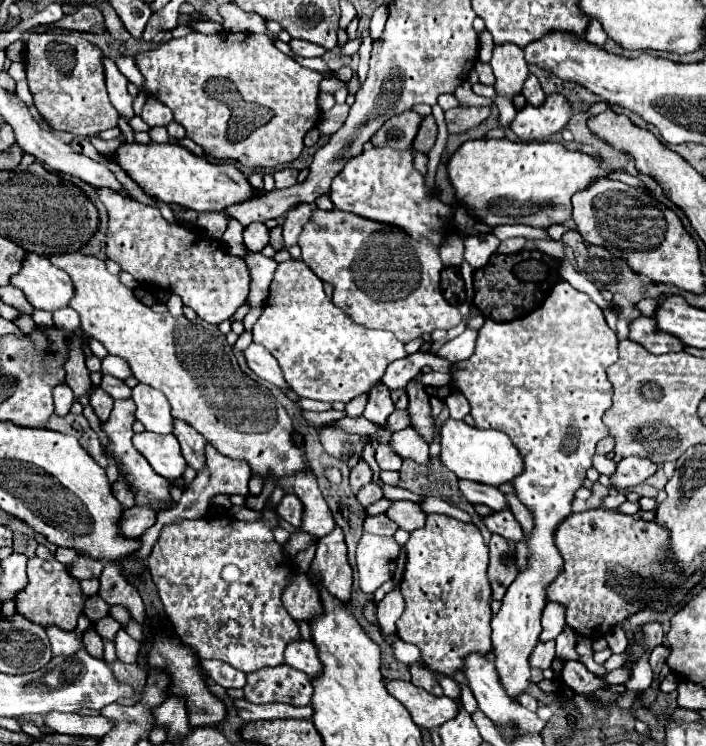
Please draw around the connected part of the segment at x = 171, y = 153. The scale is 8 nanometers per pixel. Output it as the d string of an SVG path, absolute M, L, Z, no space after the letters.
M122 144L116 152L116 162L148 196L166 204L180 204L194 212L224 212L230 204L262 194L250 186L234 164L208 162L204 156L196 156L180 144Z

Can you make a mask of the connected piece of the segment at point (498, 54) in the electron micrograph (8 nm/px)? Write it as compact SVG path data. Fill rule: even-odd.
M514 44L494 46L490 66L496 76L496 82L494 82L496 96L514 98L516 94L520 94L522 84L528 78L528 66L526 66L522 48Z

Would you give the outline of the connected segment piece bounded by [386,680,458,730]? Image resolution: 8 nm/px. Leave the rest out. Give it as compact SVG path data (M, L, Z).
M390 680L386 688L396 700L400 700L406 706L412 720L426 730L438 728L446 720L454 718L458 712L458 706L452 698L432 696L424 688L416 688L412 682Z

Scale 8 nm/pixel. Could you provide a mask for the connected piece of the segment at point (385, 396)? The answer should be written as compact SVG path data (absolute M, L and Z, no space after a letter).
M376 384L374 392L368 392L368 404L364 416L374 424L386 424L386 418L394 412L390 390L384 384Z

